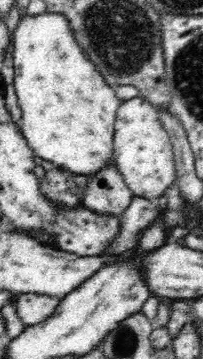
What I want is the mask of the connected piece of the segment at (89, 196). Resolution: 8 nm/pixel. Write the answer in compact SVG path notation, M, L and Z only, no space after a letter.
M111 163L89 178L87 188L81 192L81 206L97 215L120 218L133 197L116 164Z

